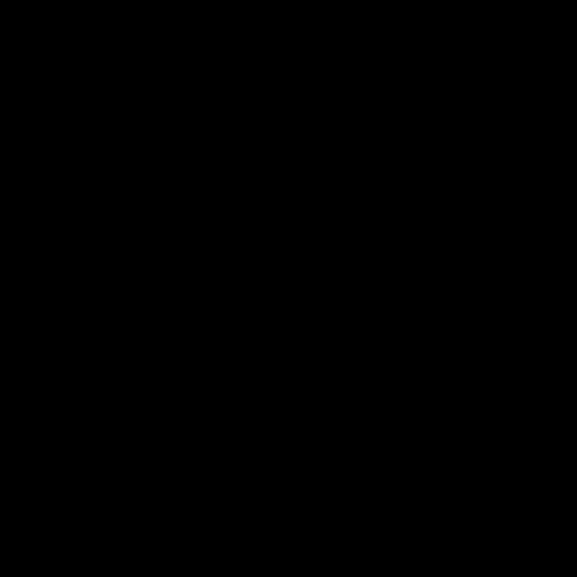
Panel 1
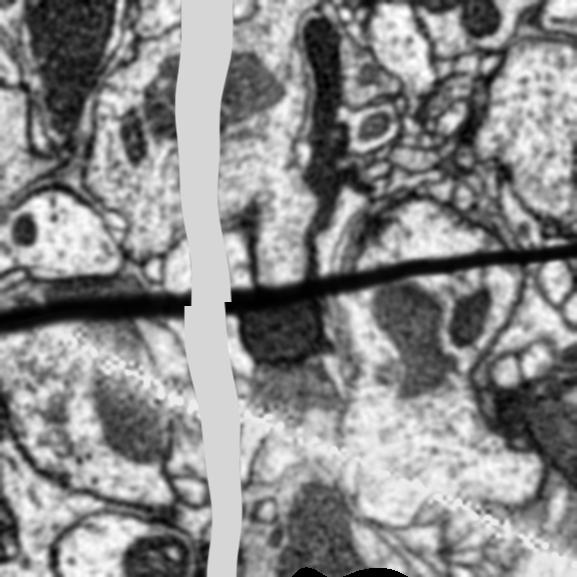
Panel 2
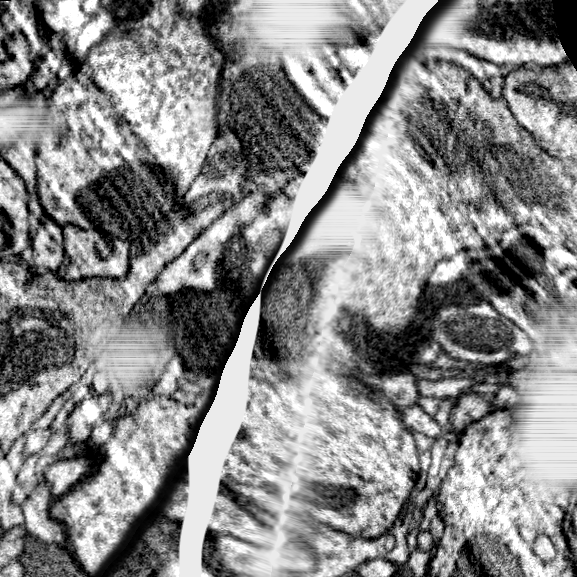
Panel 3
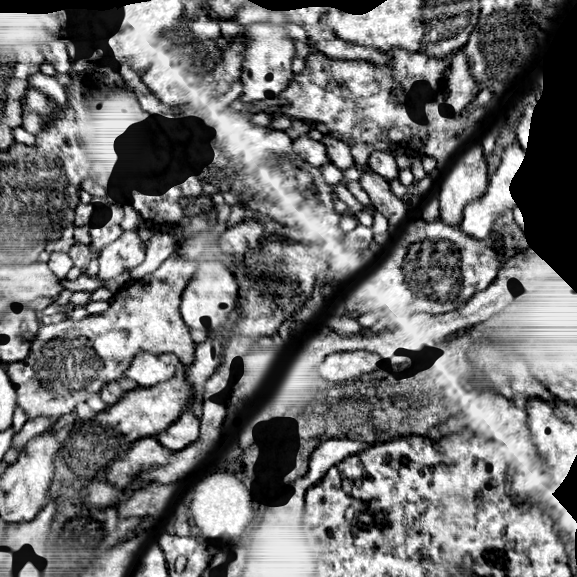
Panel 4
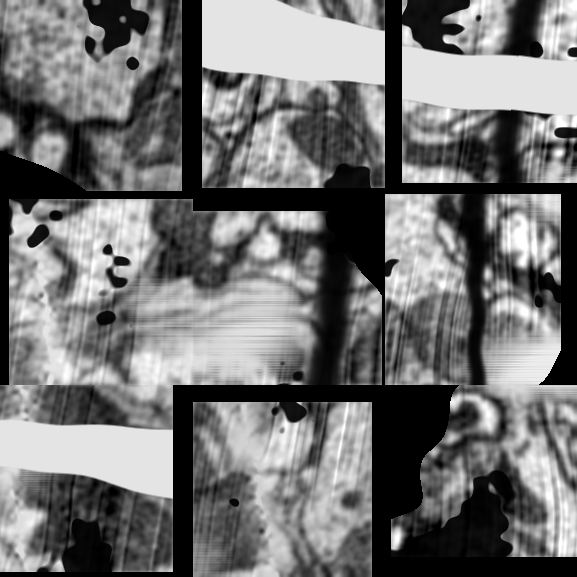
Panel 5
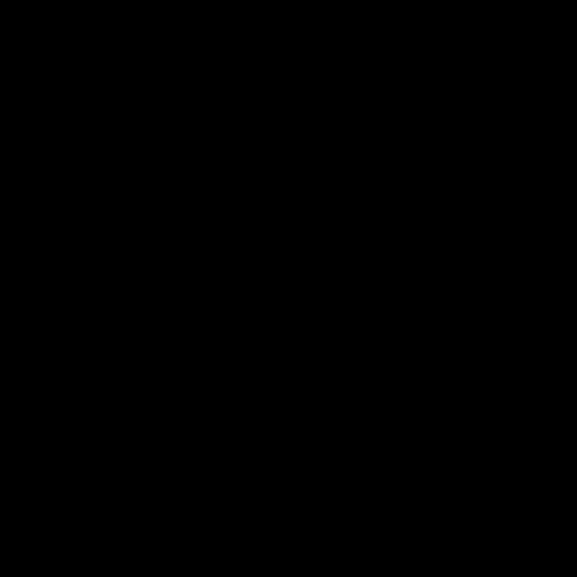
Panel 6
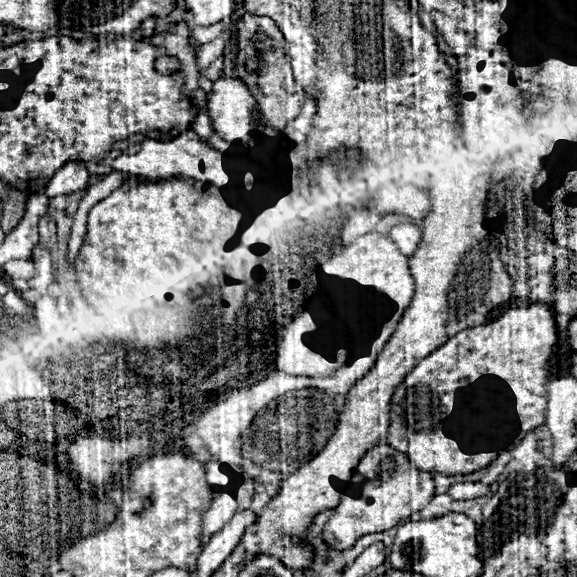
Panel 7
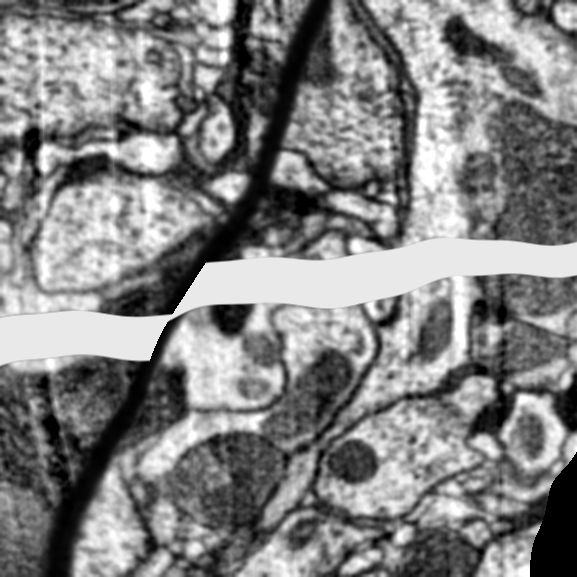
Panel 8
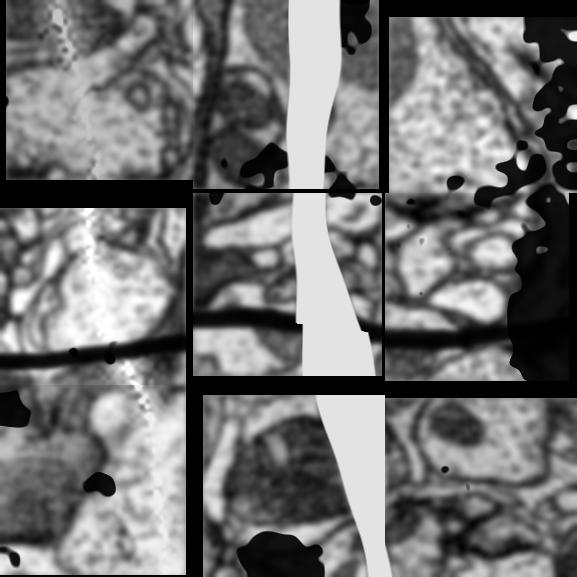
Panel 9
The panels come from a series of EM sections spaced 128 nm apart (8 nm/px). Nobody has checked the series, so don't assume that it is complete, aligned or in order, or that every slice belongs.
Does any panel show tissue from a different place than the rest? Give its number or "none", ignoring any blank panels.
4

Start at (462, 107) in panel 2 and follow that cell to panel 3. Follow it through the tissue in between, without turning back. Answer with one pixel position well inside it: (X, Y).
(506, 399)

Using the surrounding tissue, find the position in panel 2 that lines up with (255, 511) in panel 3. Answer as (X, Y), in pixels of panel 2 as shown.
(492, 344)

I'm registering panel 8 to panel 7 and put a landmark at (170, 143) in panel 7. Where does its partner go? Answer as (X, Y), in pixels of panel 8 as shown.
(156, 141)

